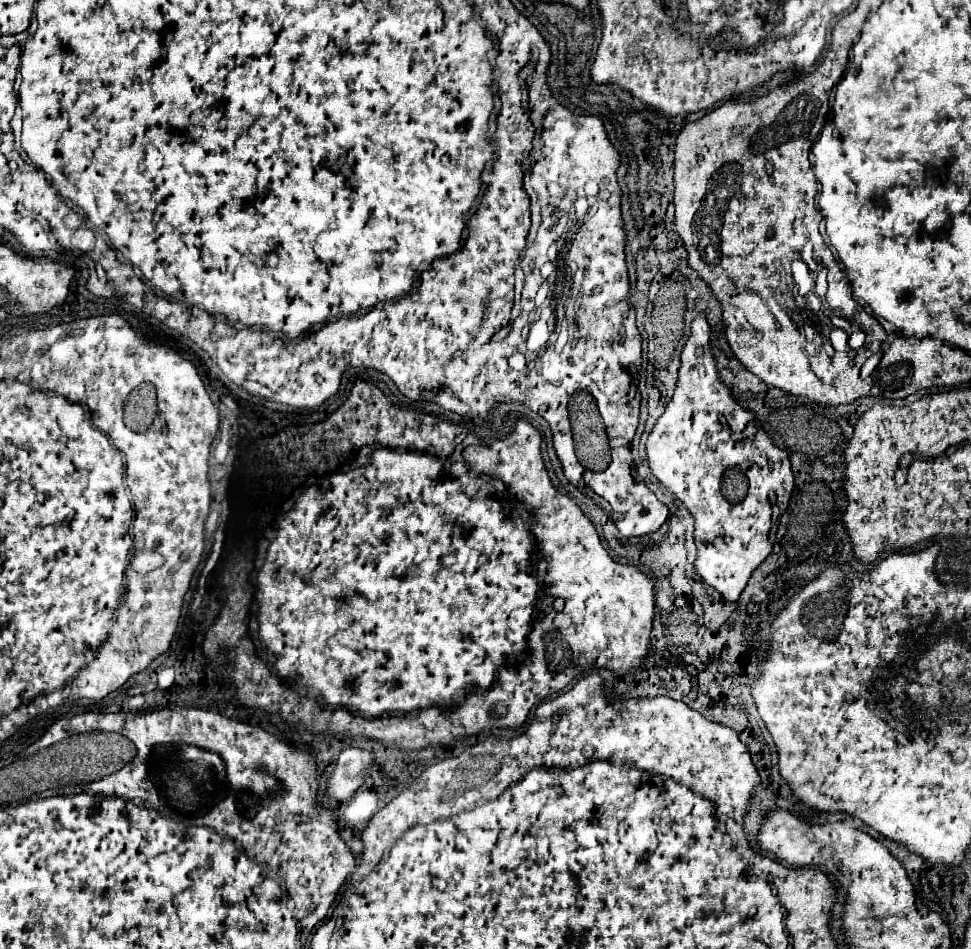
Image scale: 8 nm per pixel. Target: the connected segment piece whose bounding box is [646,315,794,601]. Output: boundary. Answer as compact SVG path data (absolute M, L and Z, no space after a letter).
M698 315L682 349L682 365L678 371L674 397L648 435L646 455L652 475L686 505L694 519L694 543L698 549L694 561L696 575L702 577L706 585L722 593L726 601L736 601L744 591L752 571L770 555L776 539L772 527L770 493L776 495L774 505L783 514L794 491L794 473L786 451L774 447L771 437L762 429L754 427L754 415L736 399L732 399L728 387L722 383L712 349L708 345L710 335L712 327L708 325L706 315Z

